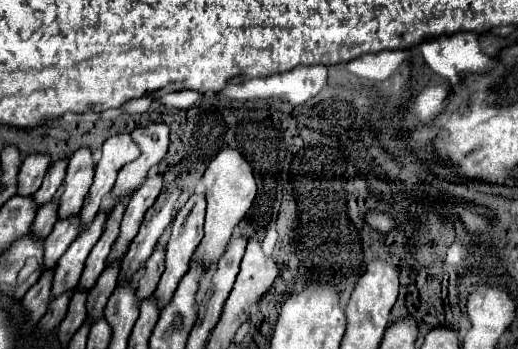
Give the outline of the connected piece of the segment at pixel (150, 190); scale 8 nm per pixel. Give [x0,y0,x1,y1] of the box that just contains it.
[107,173,161,265]

